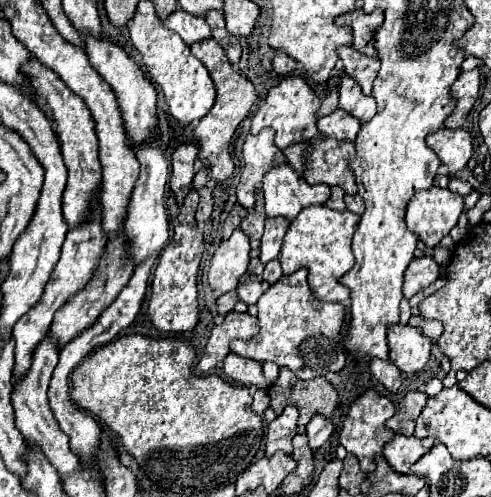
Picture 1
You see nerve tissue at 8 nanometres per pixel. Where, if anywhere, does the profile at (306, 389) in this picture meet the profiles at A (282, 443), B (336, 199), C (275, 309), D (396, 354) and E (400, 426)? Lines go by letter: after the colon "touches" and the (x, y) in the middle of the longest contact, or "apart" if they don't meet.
A: touches (295, 407)
B: apart
C: touches (297, 376)
D: apart
E: apart

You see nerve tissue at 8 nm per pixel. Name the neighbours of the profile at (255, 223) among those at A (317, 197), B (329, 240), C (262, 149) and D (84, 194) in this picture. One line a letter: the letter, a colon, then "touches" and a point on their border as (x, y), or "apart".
A: touches (263, 202)
B: apart
C: touches (254, 197)
D: apart

